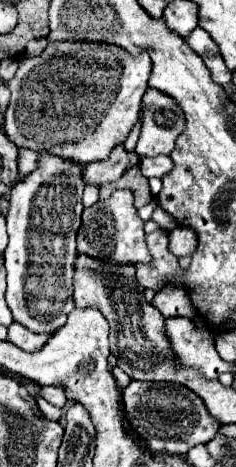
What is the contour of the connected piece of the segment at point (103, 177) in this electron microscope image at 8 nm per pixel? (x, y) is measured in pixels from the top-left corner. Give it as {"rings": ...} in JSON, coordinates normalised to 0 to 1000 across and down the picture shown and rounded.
{"rings":[[[496,308],[453,343],[386,347],[360,355],[360,390],[419,398],[479,390],[547,360],[547,347],[555,347],[555,325],[538,325],[521,308]]]}

